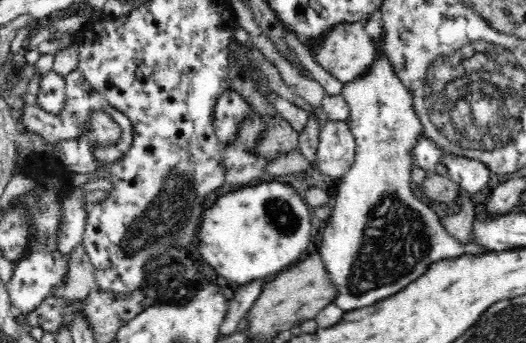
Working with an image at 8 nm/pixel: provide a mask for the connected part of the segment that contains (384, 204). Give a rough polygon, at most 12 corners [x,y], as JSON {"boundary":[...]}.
{"boundary":[[383,56],[343,84],[354,166],[319,253],[345,311],[406,289],[460,242],[411,190],[423,136]]}

